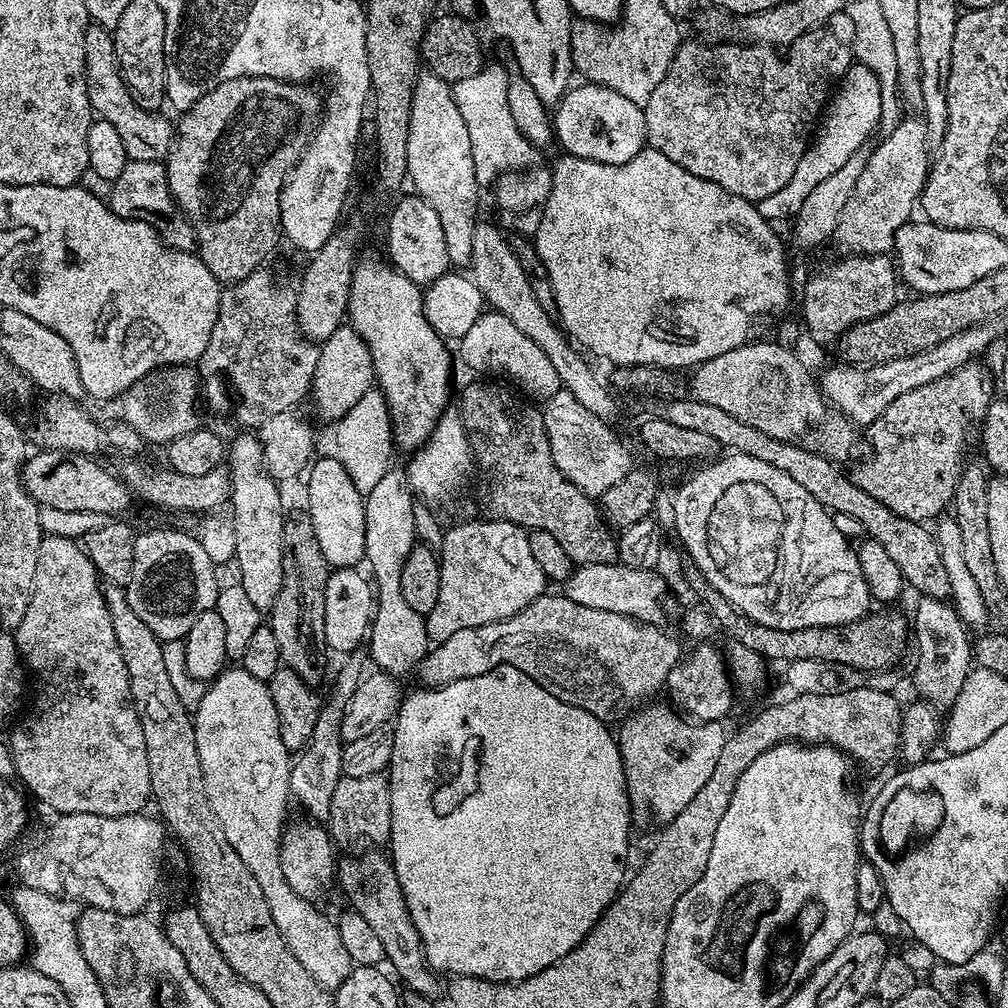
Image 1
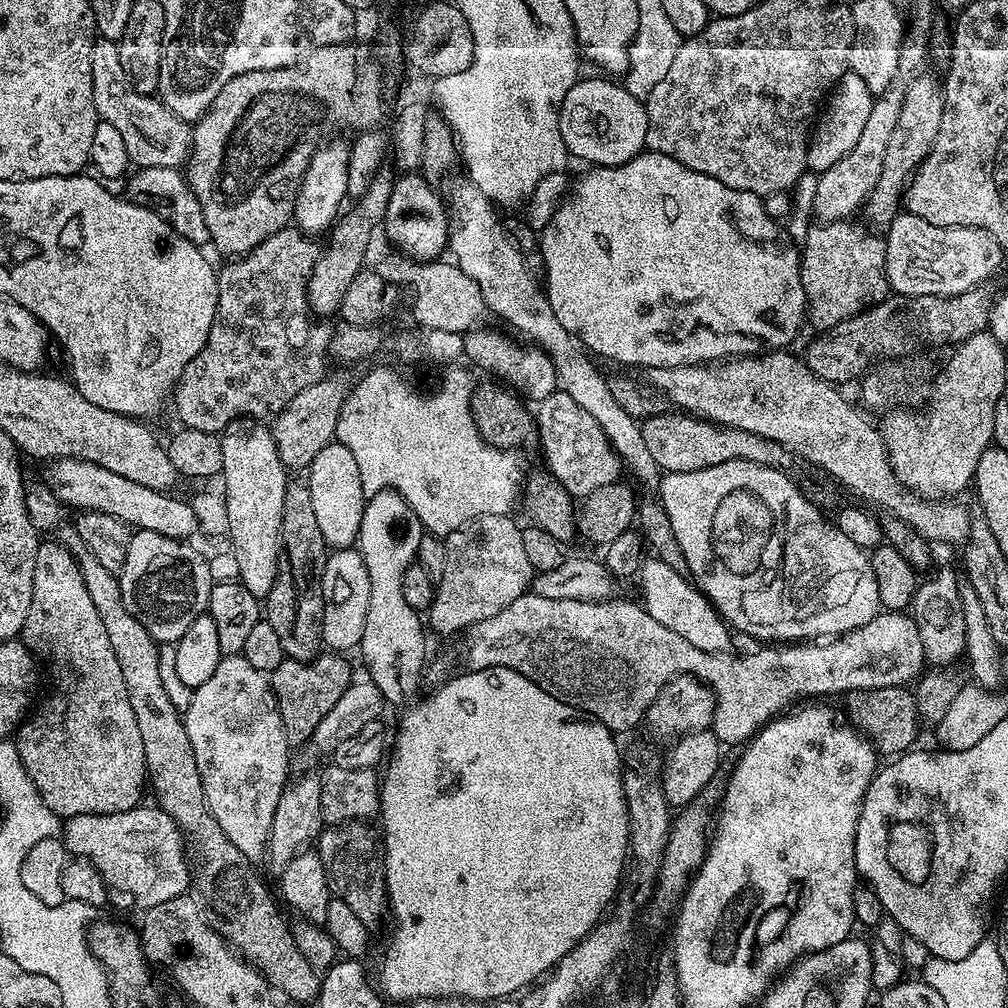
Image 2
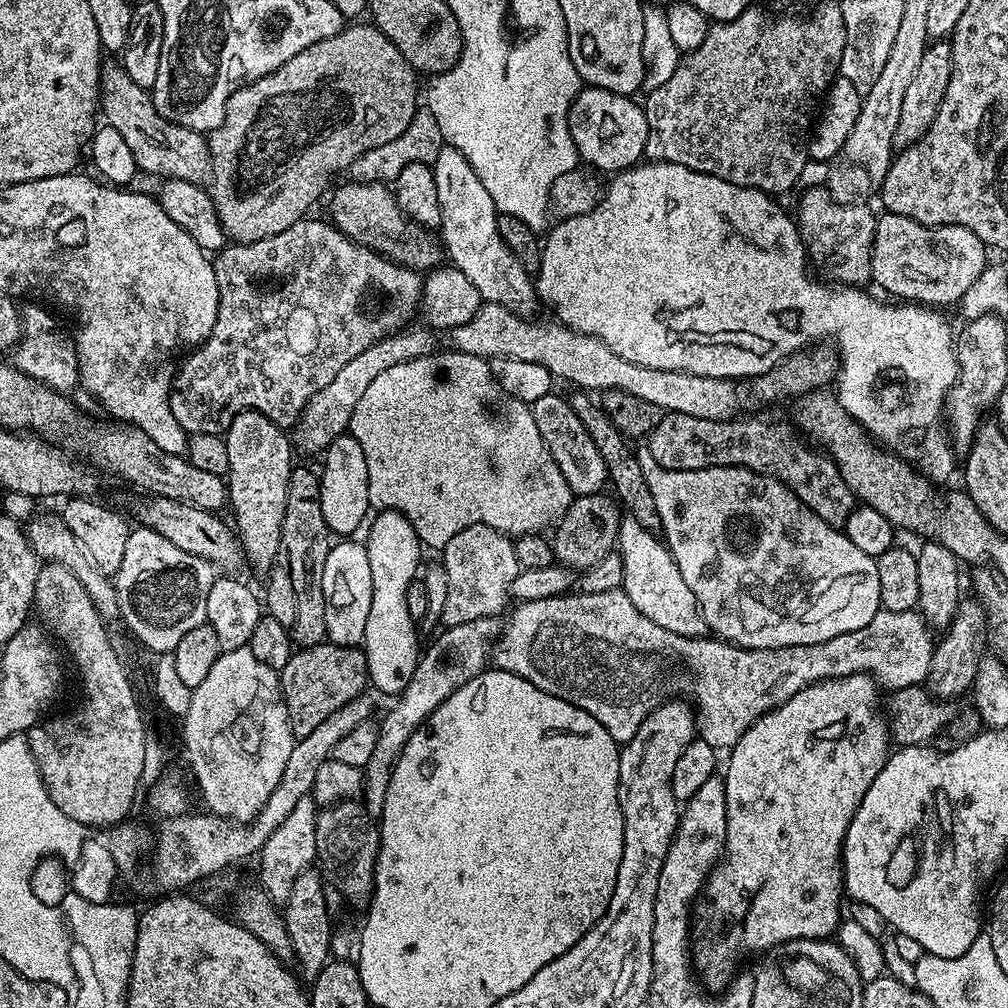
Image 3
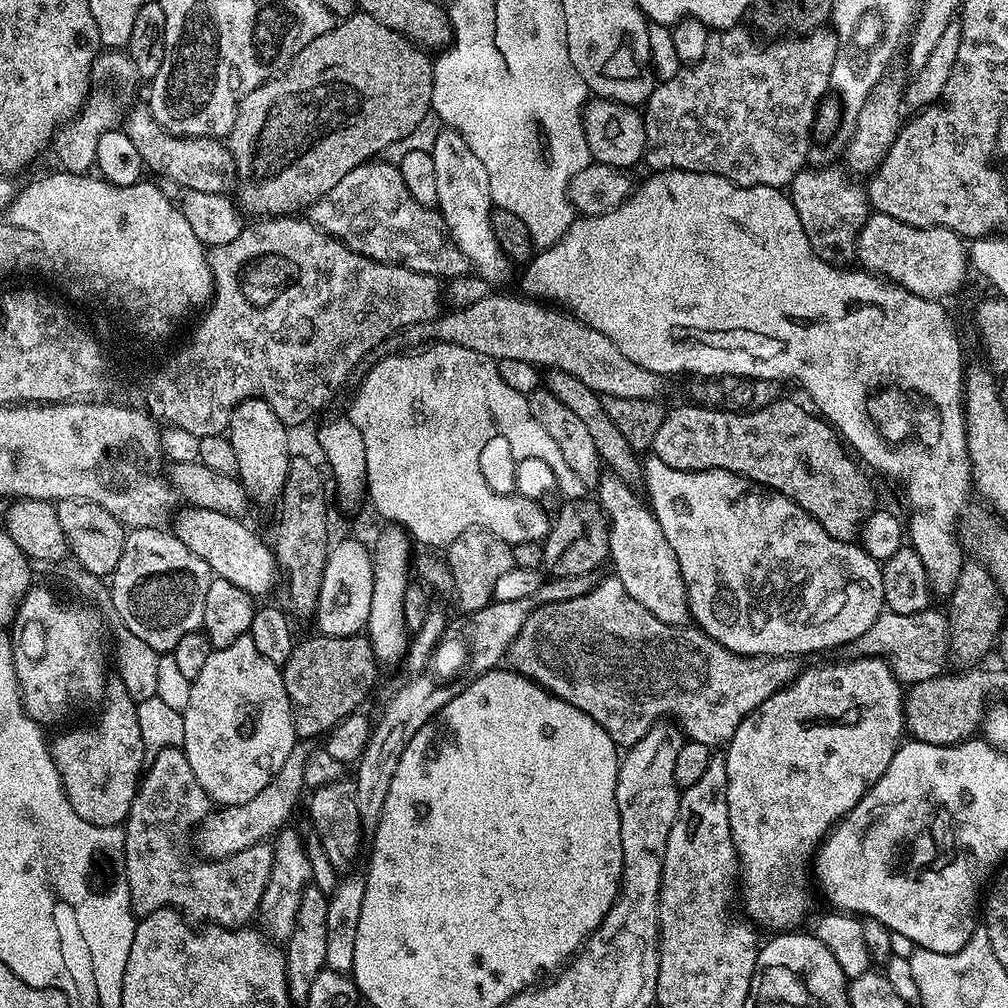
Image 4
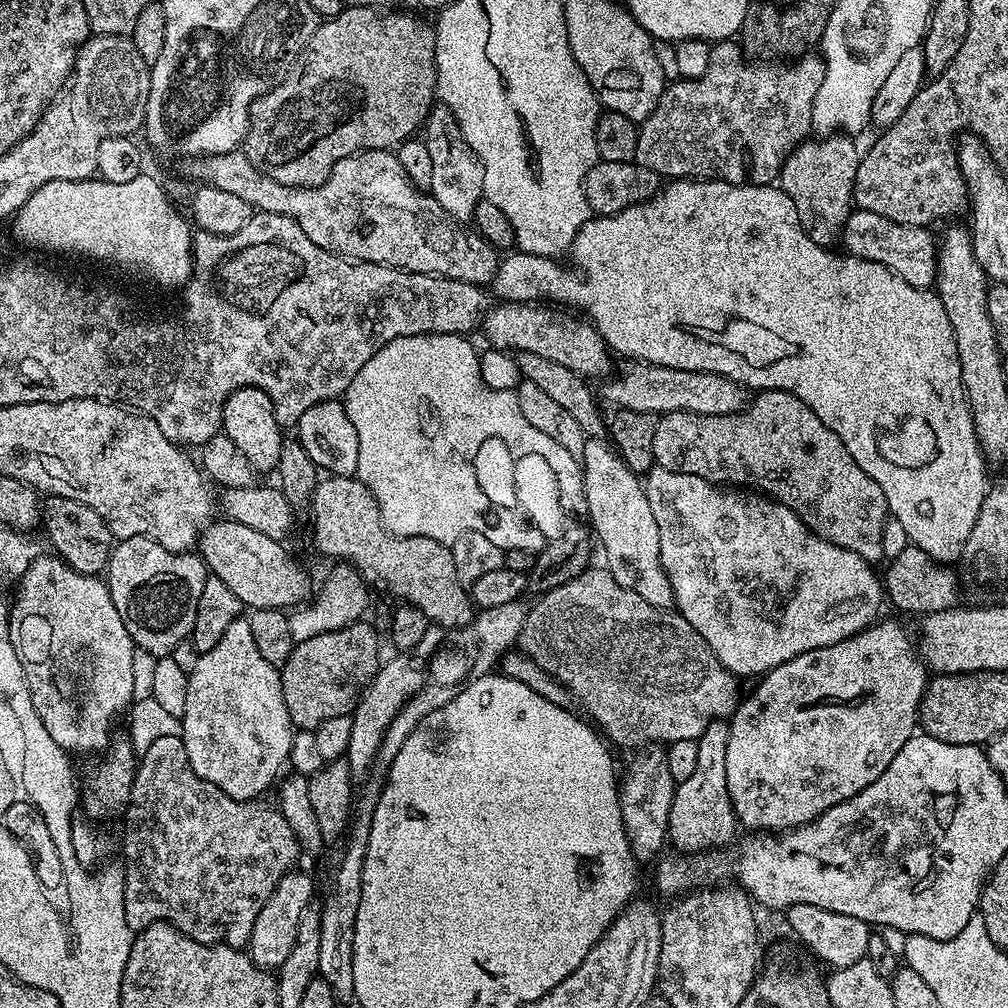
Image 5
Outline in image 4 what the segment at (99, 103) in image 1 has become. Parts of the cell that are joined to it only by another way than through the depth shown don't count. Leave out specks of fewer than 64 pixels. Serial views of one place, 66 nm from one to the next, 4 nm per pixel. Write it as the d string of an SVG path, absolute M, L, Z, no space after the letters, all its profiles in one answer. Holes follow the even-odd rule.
M146 106L133 107L132 111L124 117L122 131L128 135L130 142L134 142L138 154L142 154L145 169L149 173L153 172L154 175L161 176L161 178L156 177L161 181L173 180L174 183L181 184L181 189L189 192L202 190L203 192L227 193L237 179L236 161L227 143L205 136L172 136L162 126L158 126L158 122L152 116L152 111Z

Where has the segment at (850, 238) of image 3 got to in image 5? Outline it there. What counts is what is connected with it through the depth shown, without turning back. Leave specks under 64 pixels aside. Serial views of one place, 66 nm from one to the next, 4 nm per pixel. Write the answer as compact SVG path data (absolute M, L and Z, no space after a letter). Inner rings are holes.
M835 134L823 138L805 139L803 144L797 144L792 153L784 159L784 165L778 177L779 187L783 188L785 194L794 202L794 210L798 210L798 222L812 239L825 246L832 244L841 239L844 231L844 223L854 211L854 178L860 165L861 149L856 149L856 144L851 135Z

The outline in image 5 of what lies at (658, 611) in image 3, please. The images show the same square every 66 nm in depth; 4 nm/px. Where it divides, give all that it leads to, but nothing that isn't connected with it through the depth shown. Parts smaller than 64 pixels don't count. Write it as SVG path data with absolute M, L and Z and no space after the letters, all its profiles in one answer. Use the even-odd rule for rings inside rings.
M604 438L585 439L582 467L582 499L588 507L587 519L599 547L600 544L604 547L609 574L616 579L618 586L634 590L634 594L650 602L650 606L671 609L674 604L672 587L660 557L658 522L654 522L654 510L650 510L650 498L646 498L641 477L626 466L620 453Z

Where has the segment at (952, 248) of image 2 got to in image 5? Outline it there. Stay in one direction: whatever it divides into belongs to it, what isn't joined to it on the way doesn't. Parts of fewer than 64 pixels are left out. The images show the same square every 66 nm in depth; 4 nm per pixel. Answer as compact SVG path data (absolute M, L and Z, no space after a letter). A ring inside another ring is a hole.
M856 210L844 223L842 244L845 244L843 247L847 255L861 256L870 262L878 262L898 274L898 278L910 282L910 286L928 290L933 287L936 278L938 251L937 237L932 237L928 232L931 231L924 226L890 222L890 218L882 218L882 214Z

